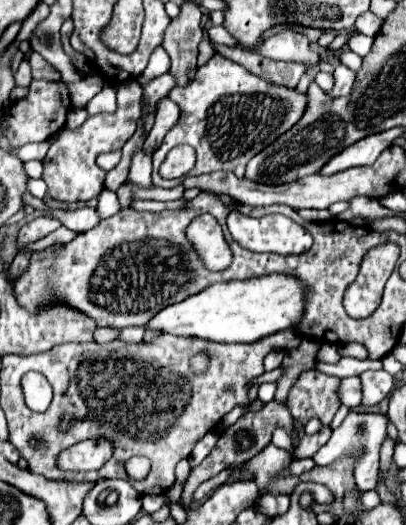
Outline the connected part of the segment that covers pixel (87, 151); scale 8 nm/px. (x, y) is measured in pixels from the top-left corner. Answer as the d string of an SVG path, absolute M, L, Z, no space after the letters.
M137 80L120 84L117 90L117 109L112 114L89 116L77 130L63 130L55 144L49 148L49 164L53 168L43 168L43 180L47 184L47 196L61 202L87 202L99 196L103 190L105 170L95 164L97 154L121 150L123 144L133 136L135 122L141 116L139 102L143 90Z

